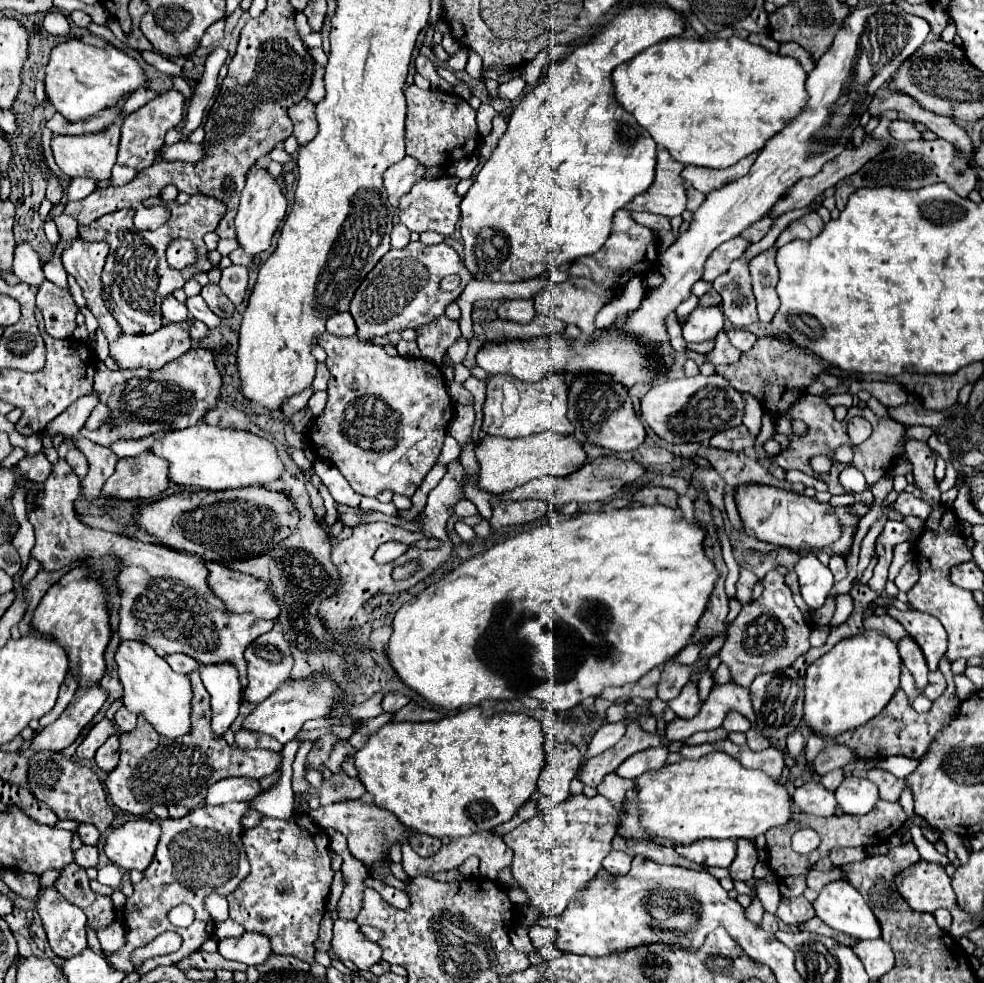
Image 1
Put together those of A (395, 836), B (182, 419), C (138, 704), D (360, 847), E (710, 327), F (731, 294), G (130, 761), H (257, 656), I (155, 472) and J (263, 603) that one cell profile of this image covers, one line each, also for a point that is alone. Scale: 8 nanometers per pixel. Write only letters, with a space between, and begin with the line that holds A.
A D
B
C
E
F
G
H
I
J

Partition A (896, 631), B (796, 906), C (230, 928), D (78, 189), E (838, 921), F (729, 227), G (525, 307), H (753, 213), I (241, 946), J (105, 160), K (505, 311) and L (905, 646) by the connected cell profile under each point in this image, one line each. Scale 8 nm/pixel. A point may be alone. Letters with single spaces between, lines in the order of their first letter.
A
B
C
D
E
F H
G K
I
J
L

